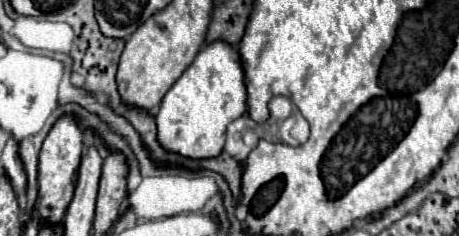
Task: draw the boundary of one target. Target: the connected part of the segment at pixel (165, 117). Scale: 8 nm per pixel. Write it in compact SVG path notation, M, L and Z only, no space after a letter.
M225 42L203 46L191 66L165 94L157 122L157 142L163 150L191 160L217 158L225 146L227 124L245 114L245 84L239 54Z

